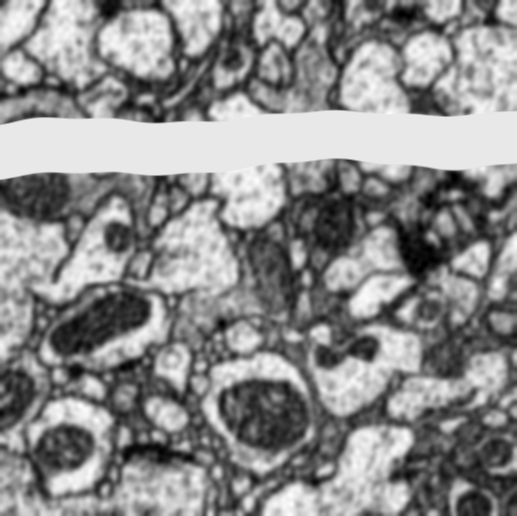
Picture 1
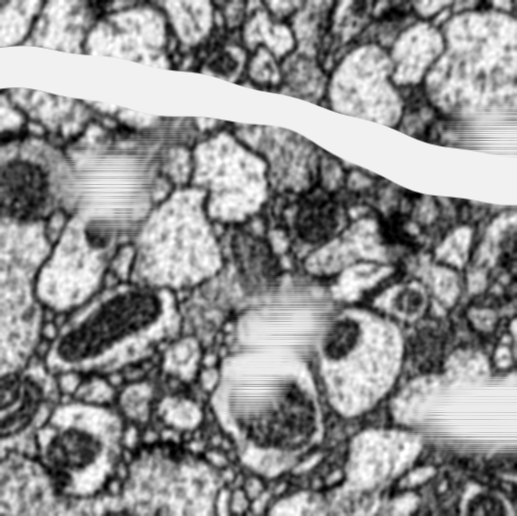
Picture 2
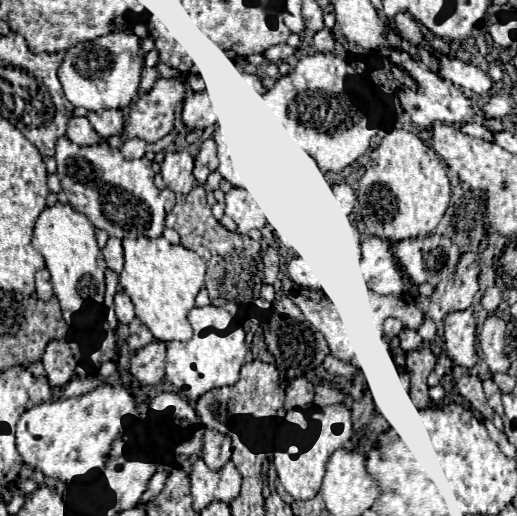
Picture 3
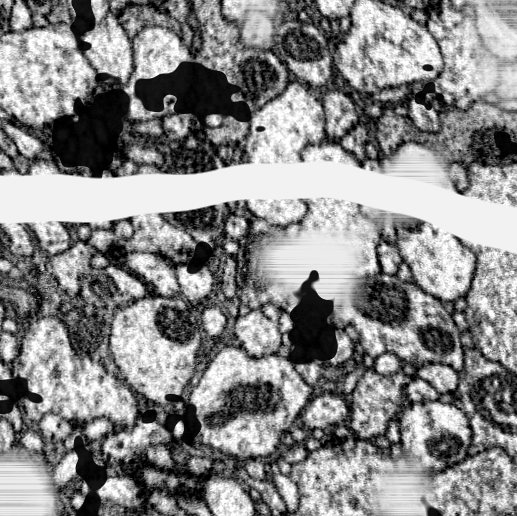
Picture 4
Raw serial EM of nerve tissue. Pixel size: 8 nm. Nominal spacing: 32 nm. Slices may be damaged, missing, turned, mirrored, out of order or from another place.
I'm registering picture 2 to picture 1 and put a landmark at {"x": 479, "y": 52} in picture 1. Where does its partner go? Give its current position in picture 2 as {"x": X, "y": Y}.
{"x": 472, "y": 36}

